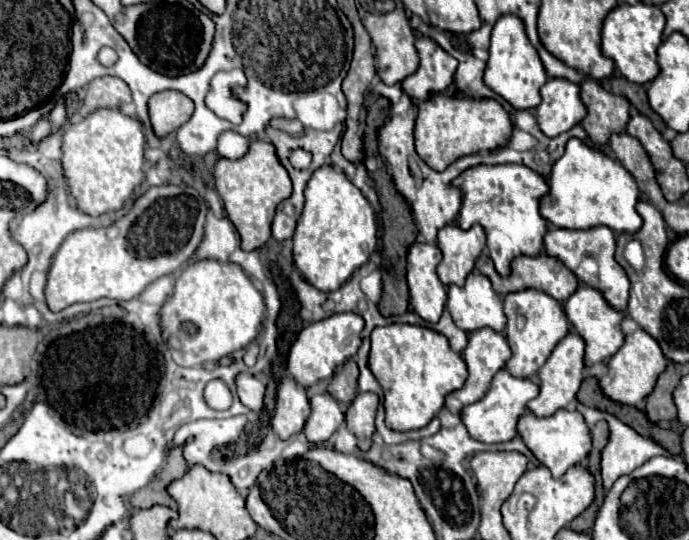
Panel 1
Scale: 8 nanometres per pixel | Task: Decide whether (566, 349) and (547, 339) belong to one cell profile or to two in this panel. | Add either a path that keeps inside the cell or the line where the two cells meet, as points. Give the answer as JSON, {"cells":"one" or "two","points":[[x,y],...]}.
{"cells":"two","points":[[537,379],[541,368],[549,359],[549,356],[551,356],[555,346],[572,329]]}

